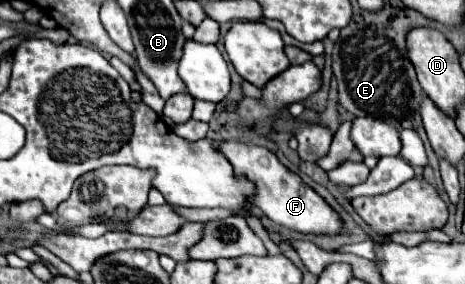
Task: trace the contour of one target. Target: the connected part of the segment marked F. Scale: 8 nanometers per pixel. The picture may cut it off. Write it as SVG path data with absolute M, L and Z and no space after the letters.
M221 143L219 151L231 161L235 173L247 175L251 181L255 179L257 193L253 195L251 203L259 207L271 221L289 227L299 233L311 233L311 235L339 235L343 233L345 221L343 217L321 197L317 195L309 185L303 183L303 179L289 171L285 165L279 163L279 159L265 147L257 145L245 145L245 143Z

